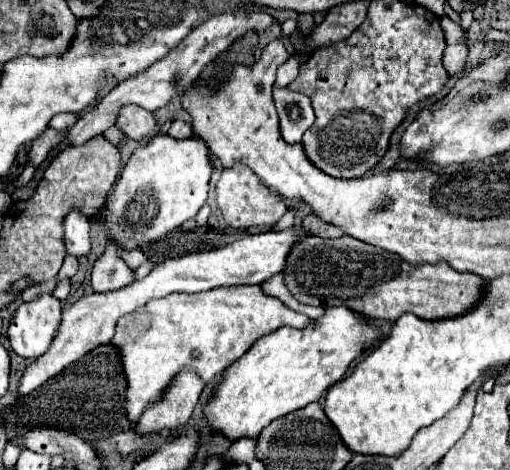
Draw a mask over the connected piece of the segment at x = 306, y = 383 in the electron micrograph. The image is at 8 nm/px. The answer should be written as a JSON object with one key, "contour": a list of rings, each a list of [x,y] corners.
{"contour":[[[345,306],[329,308],[325,316],[317,318],[315,324],[309,328],[303,330],[279,328],[271,334],[265,334],[247,350],[247,354],[243,354],[243,358],[239,358],[229,368],[225,368],[223,378],[211,390],[211,396],[203,406],[203,420],[207,420],[215,432],[223,434],[223,438],[231,442],[239,438],[257,438],[261,430],[269,426],[275,418],[281,418],[325,396],[325,392],[345,374],[351,360],[355,360],[379,336],[381,332],[373,328],[371,322],[359,320],[357,314]]]}

